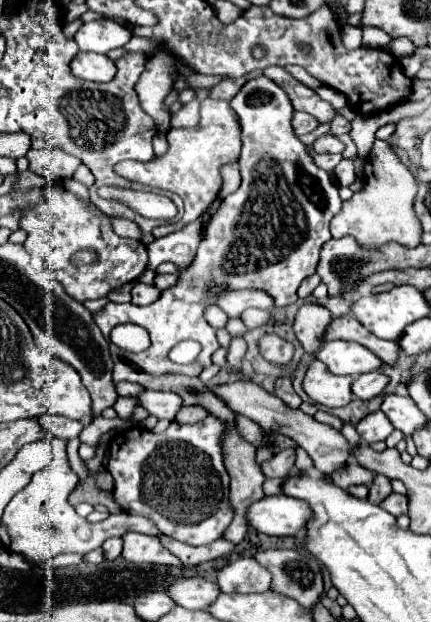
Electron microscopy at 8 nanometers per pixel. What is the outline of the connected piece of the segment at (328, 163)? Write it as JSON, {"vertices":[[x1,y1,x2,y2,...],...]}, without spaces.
{"vertices":[[312,148,309,150,309,152,314,162,316,162,320,168,328,170,328,172,332,172,332,170,334,170,334,166,336,166,336,164,342,160,342,154,326,154,326,156,318,156,318,154,316,154]]}

